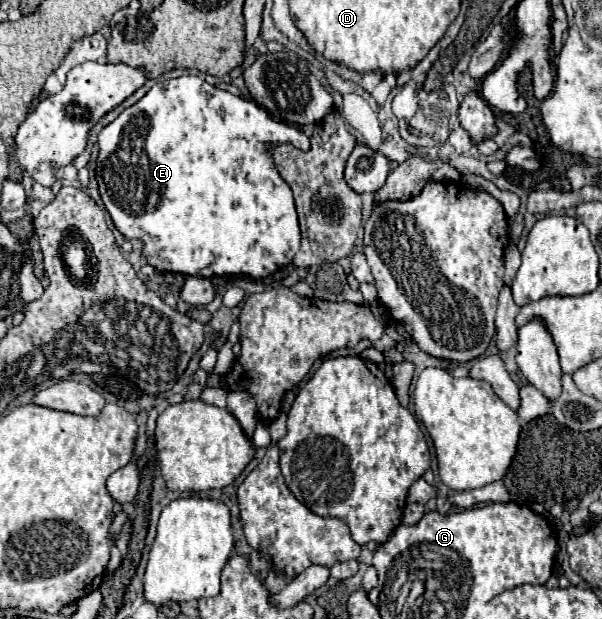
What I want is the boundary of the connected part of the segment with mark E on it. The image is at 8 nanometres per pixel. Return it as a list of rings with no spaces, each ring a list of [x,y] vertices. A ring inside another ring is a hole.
[[[182,74],[172,80],[160,80],[156,82],[134,106],[124,108],[116,120],[112,120],[108,126],[104,126],[98,134],[98,160],[96,160],[96,182],[102,196],[102,202],[106,210],[112,216],[114,226],[122,232],[126,238],[138,238],[142,240],[142,254],[146,256],[148,264],[154,266],[158,272],[180,272],[186,276],[224,276],[224,274],[246,274],[252,278],[266,278],[274,274],[278,268],[292,262],[294,254],[300,248],[300,226],[298,216],[294,208],[294,198],[290,186],[280,178],[272,156],[270,146],[278,142],[288,142],[300,150],[310,148],[308,136],[298,130],[296,126],[284,124],[274,120],[262,106],[258,106],[254,100],[244,100],[240,96],[234,96],[226,90],[220,90],[212,84],[208,84],[204,78],[194,74]]]

